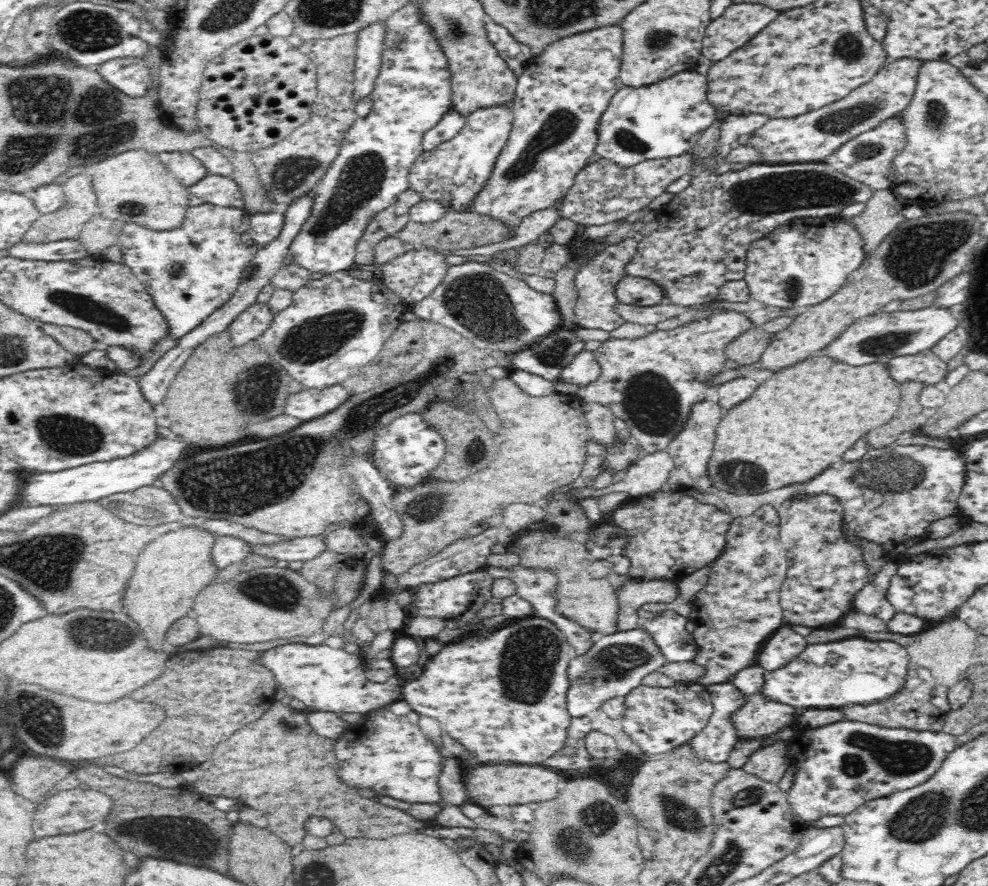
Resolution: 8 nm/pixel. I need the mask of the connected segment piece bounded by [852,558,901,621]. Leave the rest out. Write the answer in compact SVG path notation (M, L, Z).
M888 559L887 563L882 566L882 570L878 570L871 576L870 582L856 593L852 602L852 611L876 615L885 621L889 621L894 616L896 612L886 596L892 577L900 566L900 561L900 559Z

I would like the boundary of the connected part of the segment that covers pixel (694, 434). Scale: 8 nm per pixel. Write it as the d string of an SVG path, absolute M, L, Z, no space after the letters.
M707 399L694 402L690 408L690 416L686 418L684 428L669 443L667 451L672 455L673 467L670 469L666 488L683 495L698 494L712 490L712 481L706 473L706 466L716 441L716 426L725 410L719 402Z

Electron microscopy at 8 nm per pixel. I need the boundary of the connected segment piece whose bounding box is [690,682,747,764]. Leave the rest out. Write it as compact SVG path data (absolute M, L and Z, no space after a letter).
M731 682L707 686L711 696L712 714L706 728L690 741L694 752L705 761L727 762L739 740L732 714L747 703L747 697Z

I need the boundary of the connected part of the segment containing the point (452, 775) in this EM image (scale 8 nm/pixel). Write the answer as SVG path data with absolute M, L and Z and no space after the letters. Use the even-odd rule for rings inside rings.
M443 756L442 772L438 780L441 800L458 807L467 803L466 786L464 786L464 780L460 778L462 776L460 768L462 764L456 762L456 757Z

